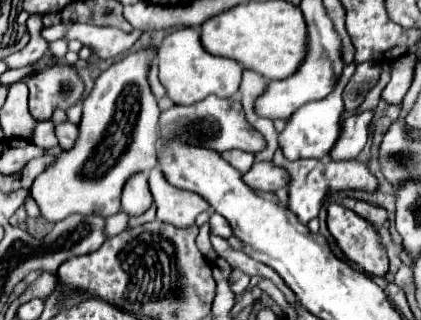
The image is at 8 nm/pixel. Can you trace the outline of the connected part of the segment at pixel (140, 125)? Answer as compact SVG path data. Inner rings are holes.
M148 46L136 52L126 54L120 62L112 64L108 70L100 74L94 84L94 90L82 102L82 122L80 122L80 136L72 150L66 150L58 156L56 164L46 168L32 184L32 198L42 210L42 216L50 222L60 222L66 216L80 212L80 214L98 214L98 216L112 216L120 208L120 192L126 180L136 172L146 172L156 166L156 144L158 144L158 100L154 98L150 84L148 84L148 70L150 64L156 60L158 48Z

